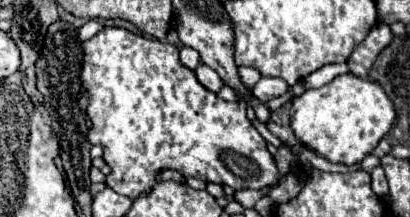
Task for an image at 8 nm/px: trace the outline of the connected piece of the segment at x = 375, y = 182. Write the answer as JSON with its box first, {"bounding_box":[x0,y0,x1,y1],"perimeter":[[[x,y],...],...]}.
{"bounding_box":[370,166,389,197],"perimeter":[[[378,166],[370,172],[370,176],[372,176],[372,190],[374,190],[374,193],[378,197],[389,195],[389,184],[386,176],[384,176],[384,170]]]}

